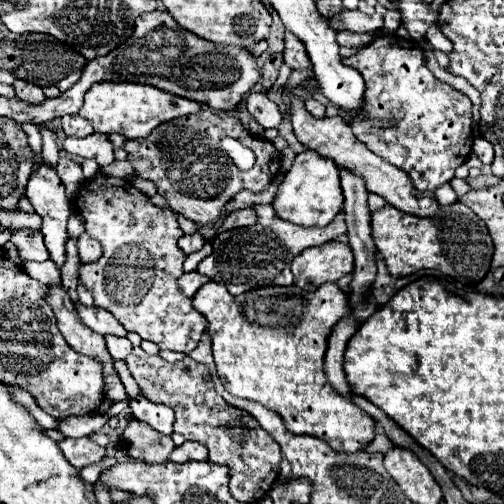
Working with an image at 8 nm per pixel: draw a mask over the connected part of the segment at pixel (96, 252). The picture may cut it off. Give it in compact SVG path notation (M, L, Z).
M86 232L78 238L78 254L80 254L80 260L86 264L86 262L94 262L102 256L102 246L98 240L94 240L92 236L88 236Z

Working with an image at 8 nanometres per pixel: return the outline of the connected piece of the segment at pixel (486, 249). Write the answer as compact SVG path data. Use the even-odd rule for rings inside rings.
M462 202L442 208L442 212L432 218L404 214L386 204L372 214L372 238L394 278L410 276L422 268L434 268L466 286L476 286L488 274L492 262L488 228L484 228L484 222Z

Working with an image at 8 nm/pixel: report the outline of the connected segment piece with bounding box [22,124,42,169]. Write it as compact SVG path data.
M22 124L22 130L28 134L28 142L30 142L30 148L33 152L33 169L38 166L41 160L42 153L42 136L40 136L40 130L36 126L30 126L30 124Z

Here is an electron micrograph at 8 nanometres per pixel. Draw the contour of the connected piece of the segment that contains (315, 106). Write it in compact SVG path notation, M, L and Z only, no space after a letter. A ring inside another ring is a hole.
M306 98L304 106L306 106L306 110L308 110L314 118L324 118L324 116L326 116L326 108L324 108L324 104L320 104L320 102L314 100L314 98Z

